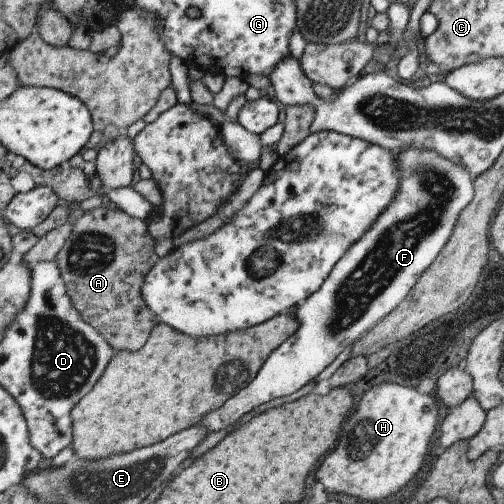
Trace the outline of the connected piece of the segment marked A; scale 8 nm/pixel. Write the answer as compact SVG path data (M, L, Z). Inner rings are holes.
M100 205L83 211L71 226L69 236L63 241L63 246L54 258L64 282L66 295L79 316L92 326L115 352L138 351L147 342L150 330L159 324L140 293L144 276L158 261L153 251L152 238L146 234L145 222L123 211L109 210Z

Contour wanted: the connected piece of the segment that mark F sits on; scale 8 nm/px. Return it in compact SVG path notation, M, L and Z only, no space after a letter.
M406 148L392 153L396 156L400 168L398 194L375 219L371 228L334 264L322 285L296 305L295 332L271 351L250 383L237 391L219 410L213 410L203 418L203 426L207 426L209 430L221 430L233 424L237 418L249 414L259 404L265 404L275 397L289 396L309 381L313 381L325 366L329 366L335 360L345 346L353 344L386 314L393 311L413 288L418 276L421 276L435 260L449 238L459 212L471 200L473 179L463 167L454 165L433 151Z

